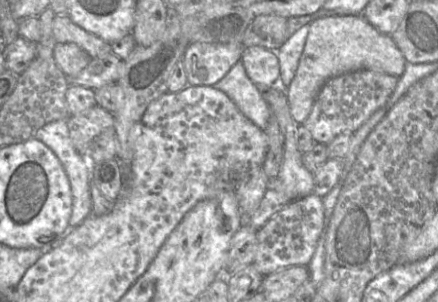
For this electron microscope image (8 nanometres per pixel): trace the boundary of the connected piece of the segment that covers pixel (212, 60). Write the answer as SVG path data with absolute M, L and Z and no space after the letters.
M195 42L187 46L182 60L190 86L214 86L241 60L242 43Z

